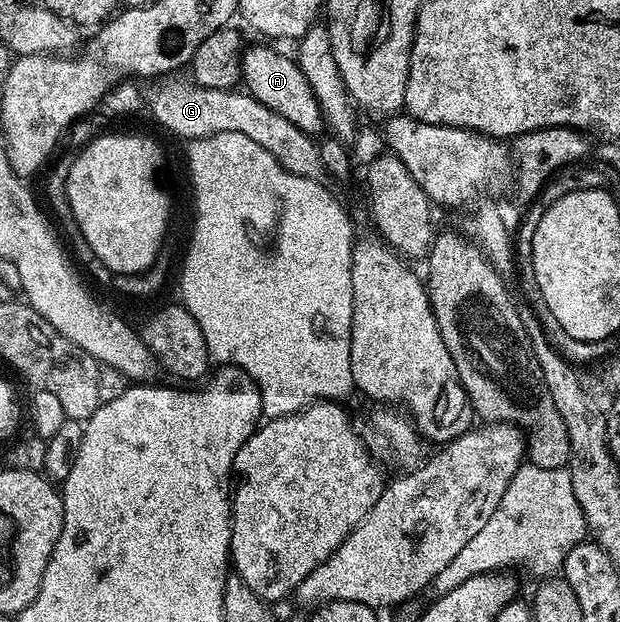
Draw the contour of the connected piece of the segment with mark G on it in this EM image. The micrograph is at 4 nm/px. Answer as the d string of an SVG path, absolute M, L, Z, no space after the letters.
M164 76L154 80L145 93L147 109L154 119L167 130L185 137L187 141L213 134L233 133L248 136L260 144L290 174L314 181L326 180L324 164L321 163L318 142L308 133L295 127L279 112L270 111L257 98L245 91L206 89L193 81L181 81L178 77Z

